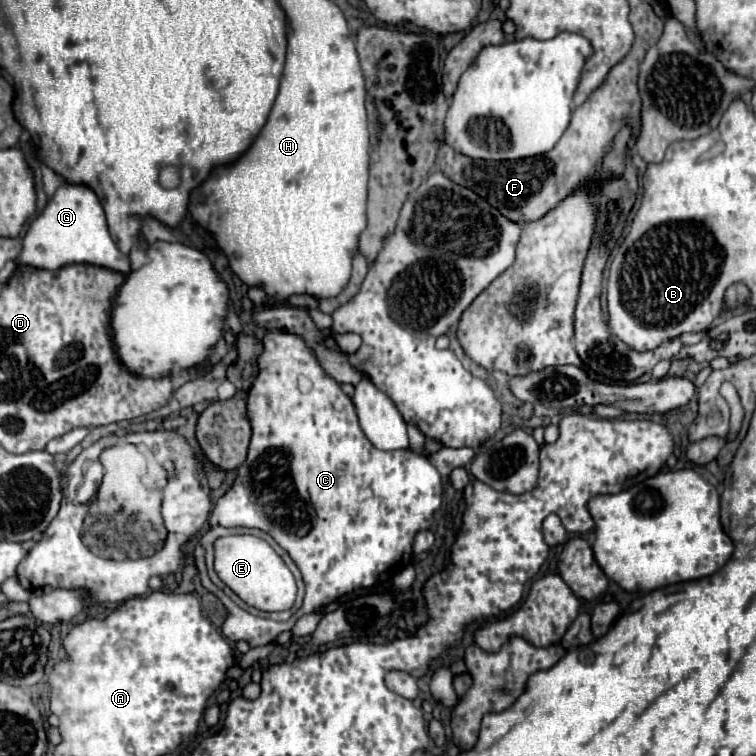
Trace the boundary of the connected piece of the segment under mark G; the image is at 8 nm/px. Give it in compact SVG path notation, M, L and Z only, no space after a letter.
M62 184L46 204L44 212L30 224L16 262L42 270L58 270L66 264L98 264L124 276L130 274L130 260L112 242L98 196L86 186L72 184Z

